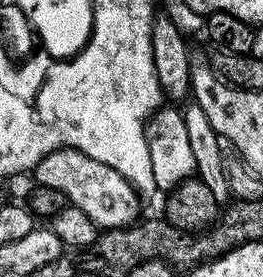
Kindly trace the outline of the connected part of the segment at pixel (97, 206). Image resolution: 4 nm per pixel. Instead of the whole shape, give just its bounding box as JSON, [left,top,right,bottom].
[33,147,139,229]

